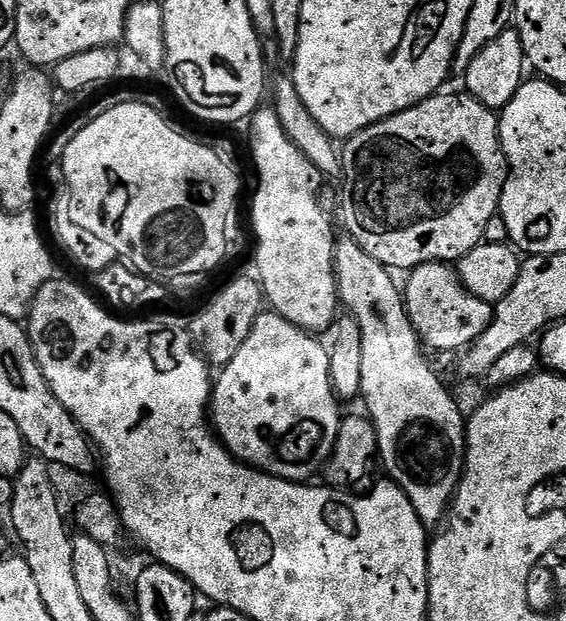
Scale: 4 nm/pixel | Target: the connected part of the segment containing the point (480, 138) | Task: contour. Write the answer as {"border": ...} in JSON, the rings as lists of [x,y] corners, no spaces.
{"border":[[[435,95],[426,98],[425,101],[406,109],[403,113],[395,113],[393,117],[387,117],[384,121],[378,121],[370,125],[361,133],[354,134],[345,142],[345,151],[341,154],[341,168],[346,177],[346,186],[342,189],[342,221],[346,224],[349,236],[372,259],[376,259],[387,269],[397,271],[406,269],[413,271],[420,265],[431,263],[457,263],[462,256],[471,253],[477,245],[483,244],[488,223],[499,212],[502,204],[502,192],[506,186],[508,176],[508,158],[502,150],[502,140],[498,138],[499,114],[486,105],[482,105],[477,98],[471,95],[464,97],[442,97]]]}

